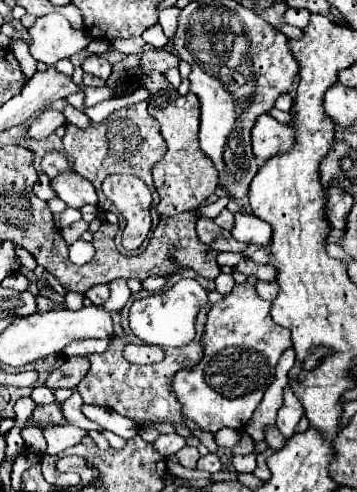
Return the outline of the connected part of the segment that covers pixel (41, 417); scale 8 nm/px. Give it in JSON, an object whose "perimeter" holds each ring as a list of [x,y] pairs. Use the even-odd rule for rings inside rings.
{"perimeter":[[[48,404],[48,406],[38,406],[32,414],[32,424],[44,428],[46,424],[66,424],[64,416],[60,410],[56,410],[56,404]]]}

